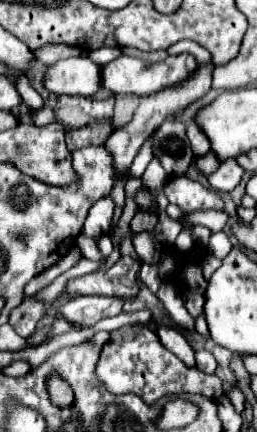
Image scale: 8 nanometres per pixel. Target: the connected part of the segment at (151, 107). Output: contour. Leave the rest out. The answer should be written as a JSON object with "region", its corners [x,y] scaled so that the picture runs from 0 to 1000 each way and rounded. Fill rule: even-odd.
{"region":[[[782,148],[782,167],[767,167],[767,176],[751,176],[751,185],[735,185],[735,194],[720,194],[720,204],[689,204],[689,213],[619,213],[611,222],[564,222],[564,227],[549,231],[549,245],[525,255],[518,278],[510,278],[502,287],[486,287],[479,296],[447,301],[447,306],[424,315],[424,324],[409,329],[409,343],[416,343],[424,356],[440,361],[447,412],[486,407],[486,403],[502,398],[510,375],[518,375],[518,366],[533,361],[541,343],[556,338],[564,319],[572,319],[595,301],[611,301],[611,296],[626,292],[626,282],[642,282],[650,273],[665,273],[665,269],[681,269],[689,259],[720,255],[743,236],[790,227],[790,222],[821,208],[821,167],[829,167],[821,157],[829,157],[829,153]]]}

